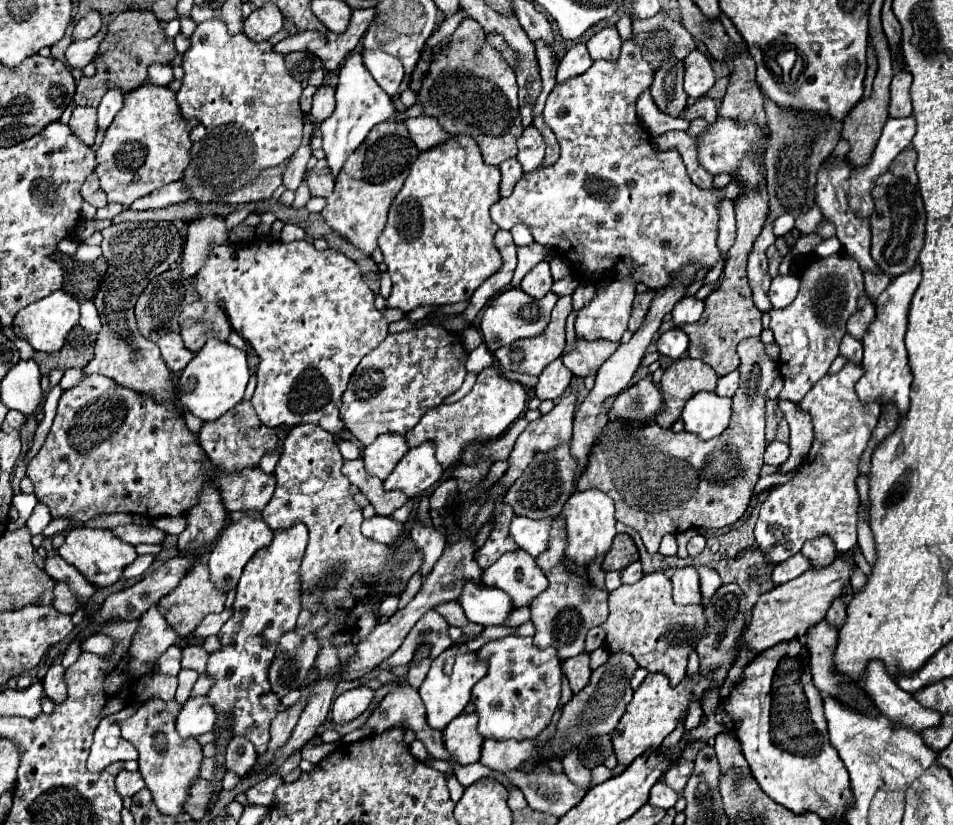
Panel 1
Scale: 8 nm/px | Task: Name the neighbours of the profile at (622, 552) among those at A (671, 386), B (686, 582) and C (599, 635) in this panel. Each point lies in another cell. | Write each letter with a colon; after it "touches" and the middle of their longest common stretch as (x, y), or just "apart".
A: apart
B: apart
C: apart

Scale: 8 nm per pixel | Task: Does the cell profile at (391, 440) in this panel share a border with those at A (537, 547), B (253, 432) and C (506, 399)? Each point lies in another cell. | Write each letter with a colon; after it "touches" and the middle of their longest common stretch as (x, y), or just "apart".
A: apart
B: apart
C: touches (407, 441)

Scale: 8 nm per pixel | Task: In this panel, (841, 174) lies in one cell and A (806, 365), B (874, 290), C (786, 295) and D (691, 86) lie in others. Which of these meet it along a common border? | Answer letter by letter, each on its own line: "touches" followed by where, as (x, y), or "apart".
A: touches (854, 258)
B: touches (871, 271)
C: apart
D: apart

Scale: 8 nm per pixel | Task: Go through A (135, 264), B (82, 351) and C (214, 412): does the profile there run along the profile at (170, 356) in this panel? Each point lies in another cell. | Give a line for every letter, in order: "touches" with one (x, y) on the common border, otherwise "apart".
A: touches (164, 361)
B: apart
C: touches (185, 366)

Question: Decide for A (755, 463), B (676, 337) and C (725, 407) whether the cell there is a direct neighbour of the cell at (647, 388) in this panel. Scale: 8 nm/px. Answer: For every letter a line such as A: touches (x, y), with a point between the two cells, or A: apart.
A: touches (631, 422)
B: apart
C: apart

